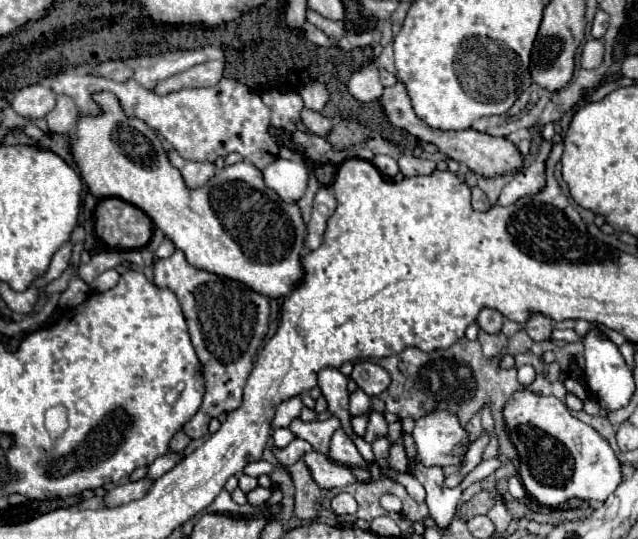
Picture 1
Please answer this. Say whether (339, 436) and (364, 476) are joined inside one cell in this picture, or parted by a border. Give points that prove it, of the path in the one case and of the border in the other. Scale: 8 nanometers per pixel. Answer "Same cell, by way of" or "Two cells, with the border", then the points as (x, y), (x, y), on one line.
Two cells, with the border (334, 460), (357, 467), (367, 466)

